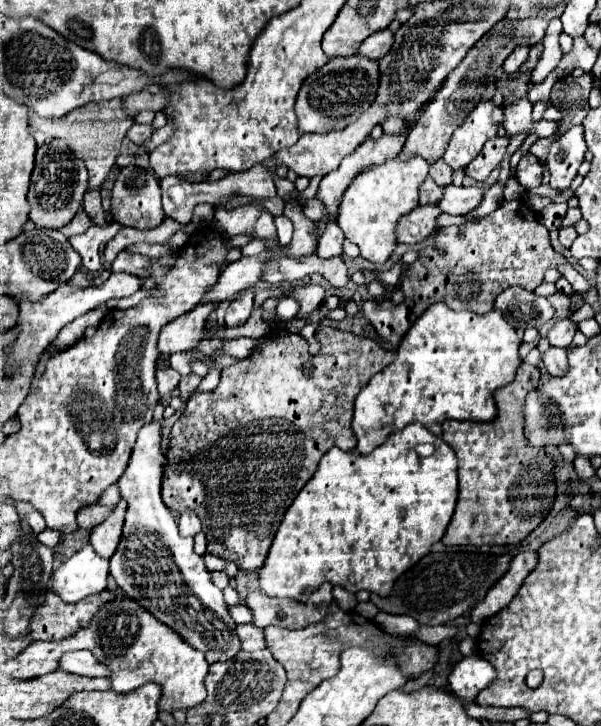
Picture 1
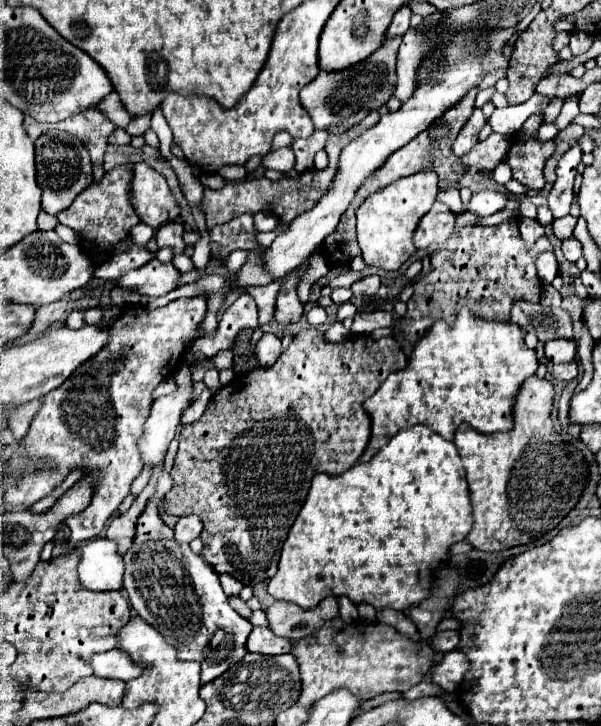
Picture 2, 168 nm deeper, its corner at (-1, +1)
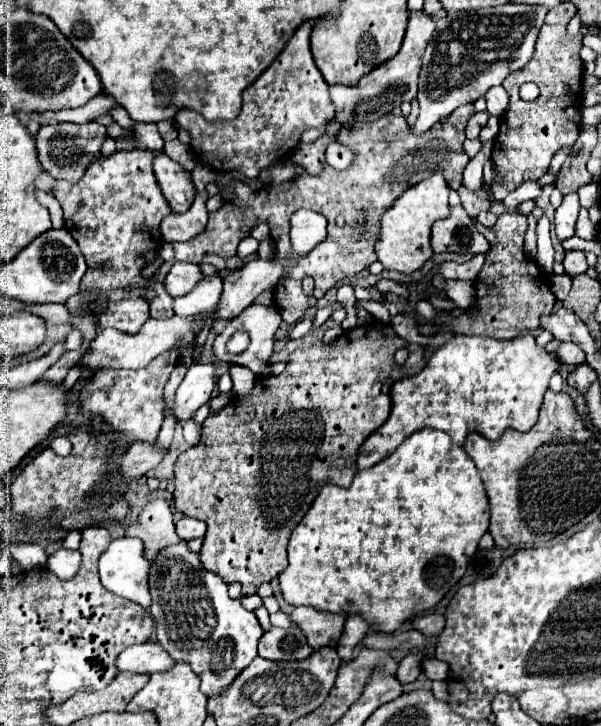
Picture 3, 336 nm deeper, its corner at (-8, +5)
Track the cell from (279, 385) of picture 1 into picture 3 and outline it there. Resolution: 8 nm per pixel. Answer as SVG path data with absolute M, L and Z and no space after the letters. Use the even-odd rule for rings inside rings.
M370 321L366 325L360 325L356 329L350 329L350 331L344 331L342 337L332 343L332 345L326 345L324 341L310 341L308 345L296 349L292 353L292 359L286 363L286 369L282 375L268 375L268 377L256 377L256 383L250 391L248 397L234 397L226 407L222 407L220 411L212 411L206 421L204 421L204 431L202 431L202 439L198 445L194 445L192 449L184 451L178 461L176 461L176 467L174 467L174 507L188 515L188 517L198 517L202 521L206 521L208 525L208 531L206 531L206 539L204 539L204 545L202 545L202 551L200 551L200 561L202 565L208 569L208 571L214 571L218 575L222 575L222 579L226 579L226 583L242 583L242 595L252 595L256 593L258 585L262 583L268 583L270 579L274 579L286 565L288 565L288 559L286 559L286 545L288 545L288 539L290 539L290 533L292 529L300 523L300 519L306 515L308 507L312 505L312 501L316 499L318 495L318 489L322 487L322 471L324 471L324 481L326 483L334 483L338 487L350 487L352 483L352 477L354 477L354 461L356 461L356 455L358 455L358 449L362 447L362 443L388 419L390 415L390 407L388 407L388 389L392 387L392 383L396 383L398 379L404 379L404 377L412 377L416 375L418 371L422 371L424 367L424 349L420 345L412 345L412 343L406 343L404 339L400 339L390 325L382 323L382 321ZM400 347L408 347L408 359L398 365L396 359L394 359L394 353L396 349Z

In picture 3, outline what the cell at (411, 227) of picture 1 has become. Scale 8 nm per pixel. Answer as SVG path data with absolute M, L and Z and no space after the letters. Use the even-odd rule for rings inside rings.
M450 191L450 215L440 219L432 227L432 249L436 253L442 251L458 251L458 253L486 253L490 243L482 233L476 231L472 219L462 209L460 197L456 191Z

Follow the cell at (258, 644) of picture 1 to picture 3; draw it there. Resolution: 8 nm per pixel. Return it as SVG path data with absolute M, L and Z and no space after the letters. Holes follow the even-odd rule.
M272 627L266 631L258 645L258 655L266 657L270 661L296 661L306 659L314 649L308 647L306 637L298 627Z

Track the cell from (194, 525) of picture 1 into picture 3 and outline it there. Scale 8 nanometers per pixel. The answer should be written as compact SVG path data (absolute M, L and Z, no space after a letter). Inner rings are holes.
M182 517L178 523L176 523L176 533L190 541L190 539L196 539L196 537L204 537L206 533L206 523L200 521L200 519L192 519L192 517Z

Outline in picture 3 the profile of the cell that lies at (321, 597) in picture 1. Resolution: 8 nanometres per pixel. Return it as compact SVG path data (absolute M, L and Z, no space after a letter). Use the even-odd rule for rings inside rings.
M296 607L290 613L290 621L298 629L302 629L302 633L308 639L308 645L316 651L324 645L338 643L344 629L346 613L320 613L314 607Z

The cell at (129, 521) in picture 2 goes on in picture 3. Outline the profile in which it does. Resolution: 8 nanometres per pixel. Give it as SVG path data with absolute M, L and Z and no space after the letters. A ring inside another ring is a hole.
M164 499L150 501L138 515L138 521L126 529L126 535L142 539L144 555L148 559L154 559L160 549L180 541L174 531L170 505Z

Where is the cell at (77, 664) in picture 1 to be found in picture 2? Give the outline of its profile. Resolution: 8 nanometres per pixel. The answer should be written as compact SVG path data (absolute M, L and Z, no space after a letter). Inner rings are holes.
M111 649L105 653L93 655L91 667L97 677L121 679L121 681L129 681L143 673L143 669L133 659L129 659L129 655L125 651L119 651L119 649Z

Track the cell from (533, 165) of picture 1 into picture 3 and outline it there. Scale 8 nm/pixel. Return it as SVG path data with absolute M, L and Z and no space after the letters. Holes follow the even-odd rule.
M560 3L552 7L540 27L532 59L522 69L510 73L502 83L510 95L510 105L500 119L500 133L496 135L492 149L492 161L502 175L502 185L492 185L496 201L502 201L520 183L540 179L548 171L552 157L562 147L574 145L578 139L580 127L576 125L576 119L580 117L582 107L580 41L572 41L566 33L566 25L576 11L574 3ZM526 81L536 83L540 89L540 97L530 103L522 101L518 95L520 85Z

